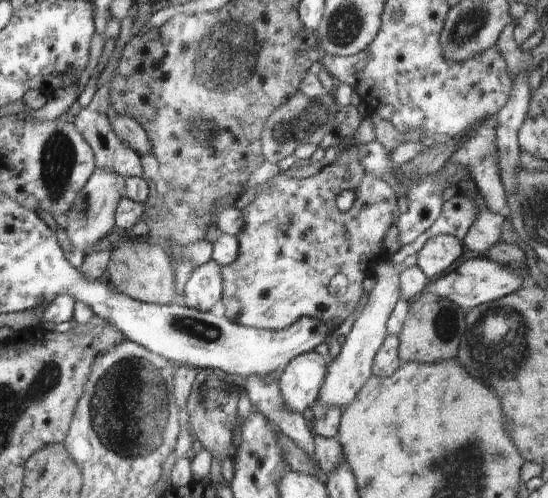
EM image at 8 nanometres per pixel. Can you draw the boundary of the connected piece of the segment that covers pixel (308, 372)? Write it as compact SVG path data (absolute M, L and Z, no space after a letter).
M314 351L295 357L280 376L279 388L286 410L301 414L314 405L326 377L327 365Z

